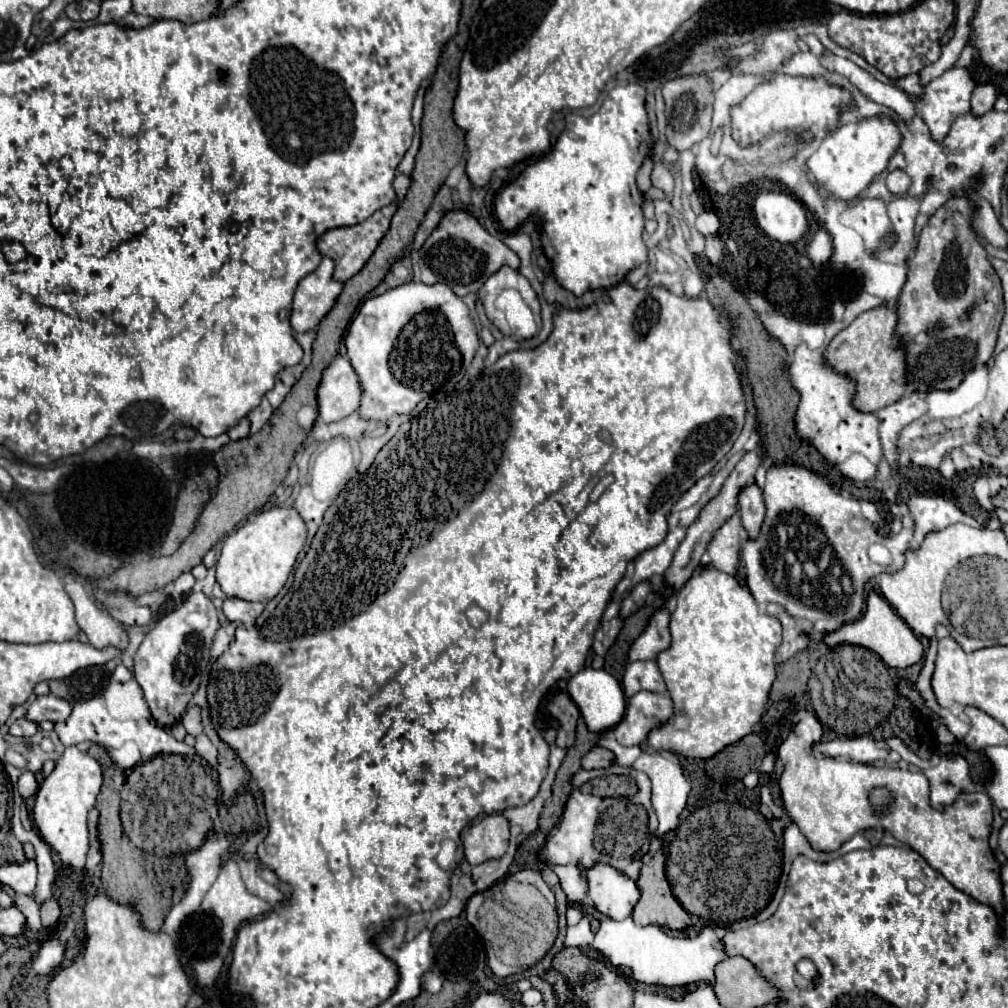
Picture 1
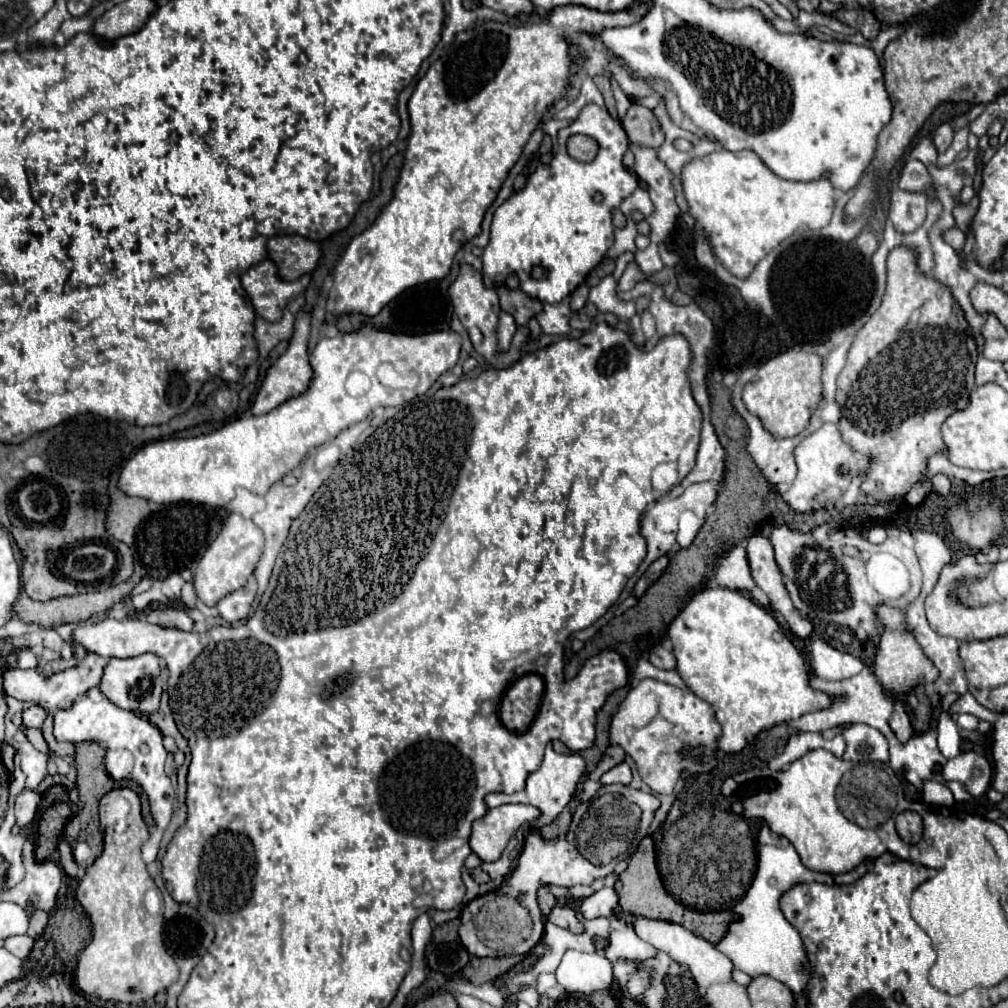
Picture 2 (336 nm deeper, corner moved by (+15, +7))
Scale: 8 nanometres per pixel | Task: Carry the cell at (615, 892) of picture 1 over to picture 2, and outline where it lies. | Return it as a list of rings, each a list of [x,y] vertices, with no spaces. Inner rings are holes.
[[[603,887],[601,891],[593,893],[591,897],[583,899],[581,903],[581,913],[585,919],[593,919],[593,917],[609,917],[615,913],[617,907],[617,893],[609,887]]]

